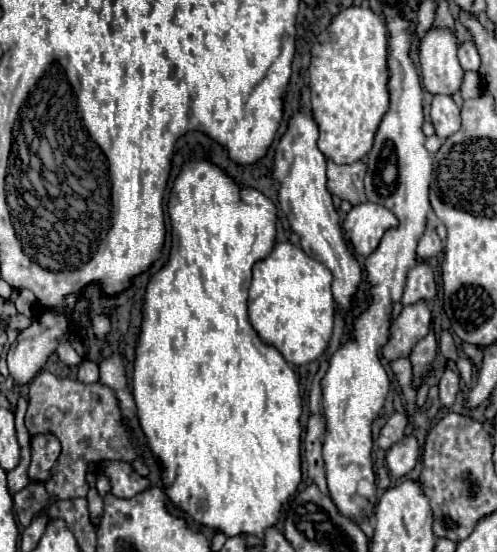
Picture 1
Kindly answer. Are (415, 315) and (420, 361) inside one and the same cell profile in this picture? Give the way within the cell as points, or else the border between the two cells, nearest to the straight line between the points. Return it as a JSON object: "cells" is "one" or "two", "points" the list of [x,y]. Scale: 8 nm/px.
{"cells":"two","points":[[409,359],[412,350],[416,347],[416,344],[420,340],[422,340],[422,338],[424,338],[426,334],[428,334],[431,321],[434,320]]}

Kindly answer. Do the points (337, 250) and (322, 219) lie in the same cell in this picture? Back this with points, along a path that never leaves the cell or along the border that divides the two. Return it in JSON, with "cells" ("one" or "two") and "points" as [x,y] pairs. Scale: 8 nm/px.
{"cells":"one","points":[[334,234]]}

